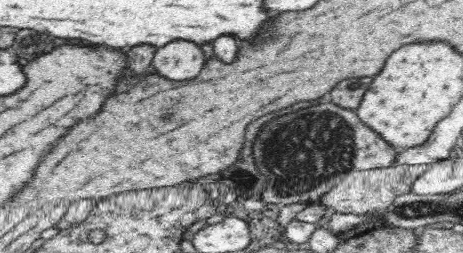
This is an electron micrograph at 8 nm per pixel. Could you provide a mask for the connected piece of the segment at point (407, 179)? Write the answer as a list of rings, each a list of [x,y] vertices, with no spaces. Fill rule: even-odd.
[[[397,163],[387,167],[377,167],[377,169],[363,169],[363,171],[352,170],[325,195],[319,197],[319,202],[333,208],[339,213],[362,214],[371,210],[384,211],[389,207],[398,195],[407,194],[411,184],[422,175],[431,163],[425,165],[408,165],[401,168]]]

